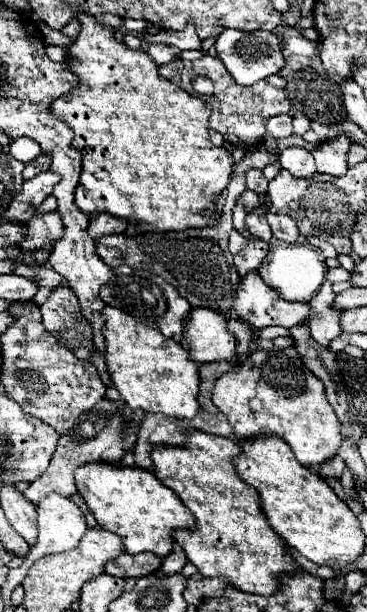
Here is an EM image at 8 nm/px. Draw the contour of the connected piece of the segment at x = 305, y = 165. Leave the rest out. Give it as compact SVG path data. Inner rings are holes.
M287 147L285 151L281 151L279 163L297 179L307 179L317 173L313 155L301 147Z

